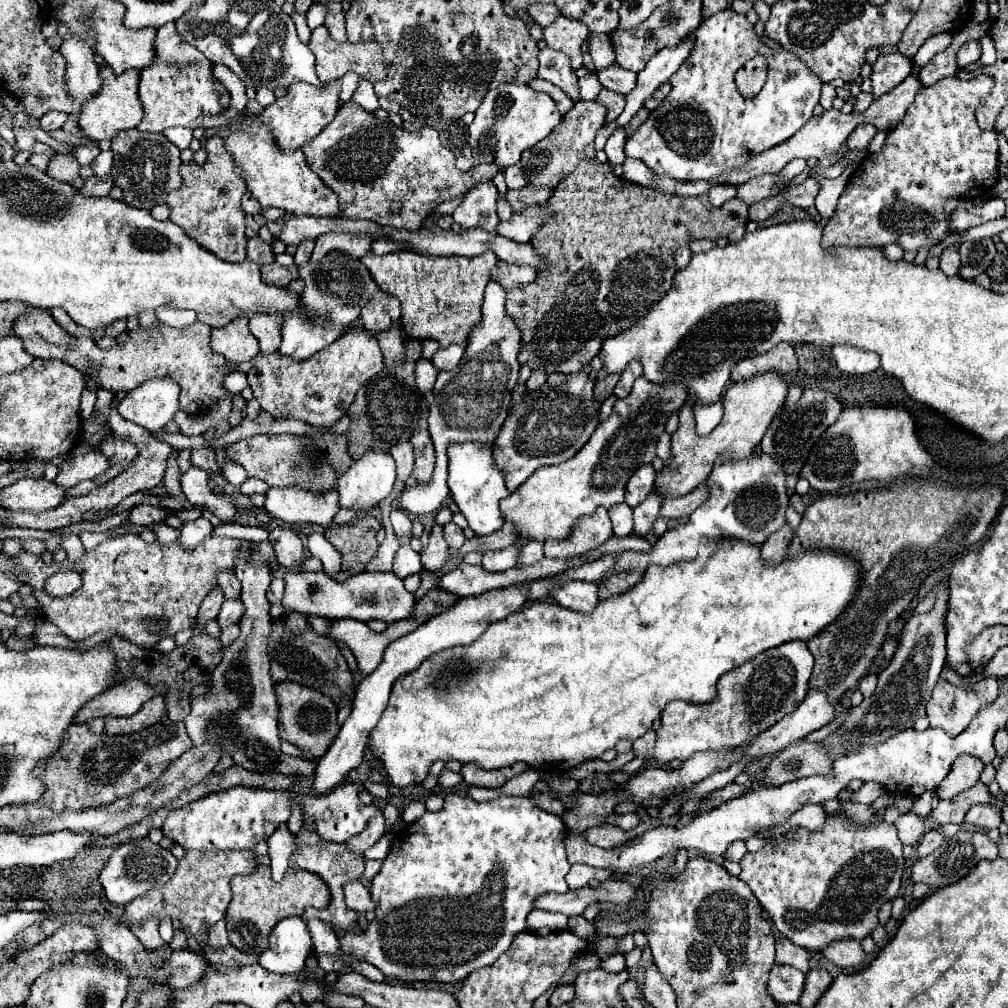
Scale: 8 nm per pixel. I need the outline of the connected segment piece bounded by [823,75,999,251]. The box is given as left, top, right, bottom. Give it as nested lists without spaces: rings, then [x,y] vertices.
[[[979,75],[973,81],[945,77],[931,87],[923,87],[897,129],[887,133],[885,147],[879,153],[869,153],[851,175],[843,195],[839,197],[835,215],[825,225],[825,249],[839,245],[885,247],[889,243],[899,243],[907,251],[919,251],[927,243],[943,241],[951,233],[943,201],[949,197],[967,197],[973,189],[975,197],[981,197],[993,189],[999,179],[997,133],[981,129],[975,121],[975,107],[991,89],[993,79],[985,75]]]

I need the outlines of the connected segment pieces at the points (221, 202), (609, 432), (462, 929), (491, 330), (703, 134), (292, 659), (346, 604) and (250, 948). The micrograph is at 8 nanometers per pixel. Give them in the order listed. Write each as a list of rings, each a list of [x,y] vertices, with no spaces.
[[[209,137],[205,143],[207,161],[203,167],[195,165],[181,165],[183,185],[179,191],[169,195],[169,209],[171,221],[179,225],[191,239],[195,239],[203,249],[211,251],[223,261],[241,263],[245,261],[245,213],[241,209],[241,197],[247,191],[241,175],[233,165],[233,157],[223,151],[223,141],[219,137]]]
[[[639,377],[633,383],[631,393],[625,399],[617,399],[613,413],[599,423],[597,433],[593,433],[593,437],[587,441],[585,449],[581,449],[581,453],[577,453],[575,457],[571,457],[569,461],[561,463],[561,465],[551,465],[545,469],[537,469],[537,473],[533,473],[533,477],[529,477],[529,481],[525,485],[521,485],[521,489],[517,489],[517,493],[511,493],[505,501],[501,501],[501,513],[505,513],[505,521],[513,521],[513,525],[517,525],[517,529],[521,529],[523,537],[531,537],[537,541],[545,541],[549,537],[553,539],[565,539],[569,537],[573,525],[581,519],[587,517],[591,513],[595,513],[597,507],[605,507],[611,509],[613,505],[619,505],[625,501],[625,485],[631,479],[631,475],[639,469],[639,465],[643,463],[653,463],[655,455],[655,445],[659,435],[665,433],[665,423],[671,417],[671,413],[679,411],[681,405],[687,401],[687,387],[681,385],[659,385],[659,383],[651,383],[645,377]]]
[[[447,795],[441,811],[427,811],[395,835],[381,871],[371,881],[371,899],[377,903],[377,917],[363,933],[339,931],[341,953],[367,961],[385,977],[405,983],[459,983],[471,971],[493,965],[509,949],[513,937],[525,931],[527,915],[541,895],[569,891],[565,875],[571,865],[563,847],[565,833],[561,817],[545,813],[531,797],[503,795],[477,803],[467,795]]]
[[[491,281],[485,289],[483,301],[483,321],[471,331],[467,351],[457,369],[437,375],[433,395],[435,403],[429,407],[429,433],[435,443],[435,473],[429,483],[417,483],[403,489],[397,499],[399,507],[413,513],[425,515],[435,513],[443,507],[443,501],[449,497],[447,487],[447,447],[451,443],[469,443],[479,441],[481,445],[491,445],[501,431],[501,425],[509,413],[511,391],[519,375],[519,339],[517,325],[505,313],[505,289]]]
[[[723,9],[721,13],[707,17],[695,33],[693,53],[671,77],[669,95],[627,139],[625,155],[643,161],[653,175],[667,175],[677,181],[709,181],[731,167],[741,167],[741,163],[749,161],[753,155],[759,155],[761,151],[787,141],[793,133],[799,131],[799,127],[803,127],[811,119],[813,109],[819,105],[821,79],[801,61],[801,75],[785,77],[785,89],[779,89],[779,101],[743,99],[743,95],[735,87],[735,73],[757,53],[767,53],[767,45],[755,33],[745,15],[739,15],[733,9]]]
[[[285,615],[271,621],[271,635],[269,635],[269,659],[271,659],[271,679],[279,681],[295,681],[307,687],[313,687],[333,701],[339,701],[343,693],[351,695],[353,689],[353,675],[345,657],[339,653],[333,639],[315,633],[313,629],[297,631],[285,623]]]
[[[287,571],[283,575],[285,581],[285,593],[283,593],[283,607],[289,607],[293,611],[305,613],[305,615],[319,615],[325,619],[357,619],[357,621],[371,621],[381,619],[387,623],[401,621],[411,617],[415,609],[415,597],[405,589],[403,581],[395,573],[361,573],[357,577],[351,577],[349,581],[335,583],[331,577],[327,577],[323,571],[319,573],[307,573],[307,571]]]
[[[259,865],[257,871],[251,875],[235,875],[231,879],[231,891],[233,899],[227,907],[227,931],[229,931],[229,941],[245,953],[263,953],[267,949],[267,937],[269,931],[285,917],[295,917],[303,915],[305,907],[325,907],[329,903],[329,889],[325,883],[309,871],[303,869],[287,869],[285,877],[275,883],[271,879],[271,869],[265,865]]]

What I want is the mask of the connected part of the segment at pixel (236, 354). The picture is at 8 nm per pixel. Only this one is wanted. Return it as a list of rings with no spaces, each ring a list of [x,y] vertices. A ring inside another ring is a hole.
[[[237,317],[227,327],[211,329],[211,349],[231,363],[253,359],[259,353],[259,343],[251,335],[247,321],[247,317]]]

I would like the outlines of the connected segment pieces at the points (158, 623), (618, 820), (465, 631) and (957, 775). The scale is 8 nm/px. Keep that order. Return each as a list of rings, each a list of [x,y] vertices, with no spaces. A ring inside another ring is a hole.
[[[121,535],[85,551],[81,561],[67,565],[83,577],[83,587],[67,597],[51,597],[43,589],[43,581],[55,575],[57,561],[43,563],[39,555],[23,551],[13,557],[9,573],[19,575],[21,581],[33,589],[45,619],[57,625],[69,639],[83,641],[97,633],[113,631],[149,649],[163,639],[163,629],[165,637],[173,637],[177,631],[195,623],[203,597],[217,585],[217,569],[233,569],[237,549],[241,549],[239,539],[217,535],[207,537],[193,549],[183,549],[179,543],[147,543],[139,535]]]
[[[625,813],[625,815],[611,815],[607,823],[619,825],[625,831],[633,831],[639,825],[639,817],[635,813]]]
[[[513,585],[507,589],[493,589],[493,591],[487,591],[487,593],[477,595],[477,597],[465,597],[465,599],[459,599],[459,603],[455,603],[455,607],[451,607],[449,611],[431,617],[427,623],[423,623],[413,633],[403,635],[397,641],[393,641],[385,649],[381,665],[359,683],[359,687],[355,691],[351,715],[343,723],[337,741],[333,741],[333,745],[329,747],[325,757],[321,757],[317,763],[317,771],[315,771],[315,779],[313,779],[313,791],[317,795],[327,795],[337,785],[343,785],[349,771],[357,769],[363,763],[363,749],[367,745],[369,731],[381,719],[381,713],[387,707],[391,687],[401,675],[415,671],[427,657],[431,657],[433,653],[441,651],[441,649],[473,643],[475,639],[481,637],[481,633],[485,633],[485,629],[491,623],[503,621],[511,613],[517,613],[525,605],[525,601],[527,601],[527,587],[525,585]]]
[[[961,755],[949,773],[949,777],[937,787],[937,797],[939,799],[953,799],[965,789],[973,787],[979,781],[979,775],[983,771],[983,763],[977,761],[977,757],[965,757]]]

